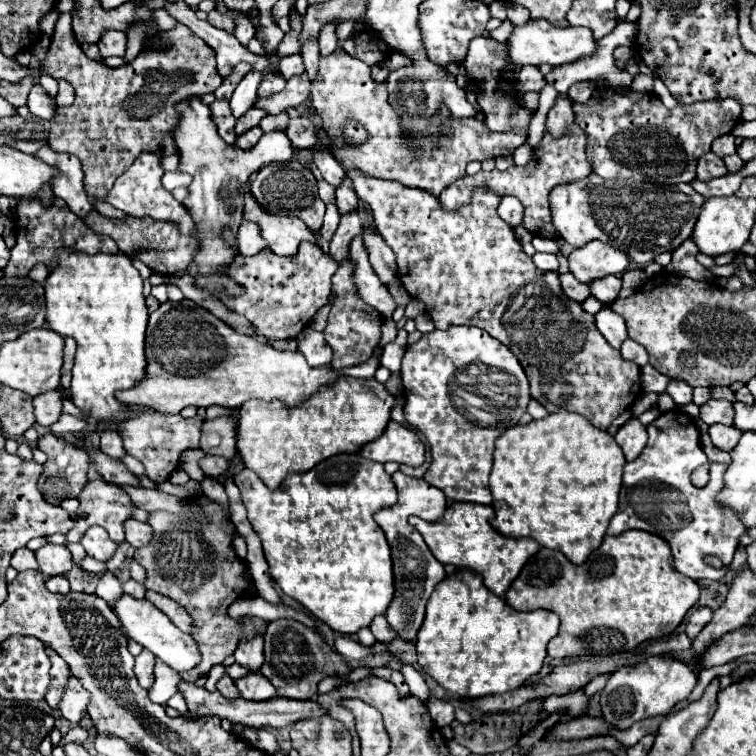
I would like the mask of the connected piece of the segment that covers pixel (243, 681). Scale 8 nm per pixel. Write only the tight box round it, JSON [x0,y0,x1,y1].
[235,673,277,701]

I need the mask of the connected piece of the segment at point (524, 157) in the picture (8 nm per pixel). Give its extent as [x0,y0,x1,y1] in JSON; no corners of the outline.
[514,142,533,166]

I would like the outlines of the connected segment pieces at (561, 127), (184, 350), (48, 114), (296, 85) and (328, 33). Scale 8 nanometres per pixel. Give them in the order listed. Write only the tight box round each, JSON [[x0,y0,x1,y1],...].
[[547,95,575,137],[115,303,337,415],[27,85,55,121],[255,73,311,115],[319,23,337,57]]

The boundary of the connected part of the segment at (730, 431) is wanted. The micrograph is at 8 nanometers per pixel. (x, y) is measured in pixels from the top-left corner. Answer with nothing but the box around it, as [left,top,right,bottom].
[709,425,741,451]

